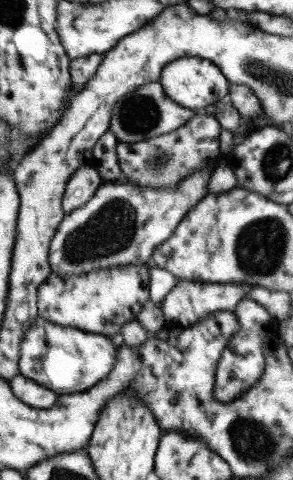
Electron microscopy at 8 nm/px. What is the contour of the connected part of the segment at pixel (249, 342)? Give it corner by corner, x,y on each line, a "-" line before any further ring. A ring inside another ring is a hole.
242,298
231,311
239,323
238,329
230,340
225,343
215,371
214,391
215,400
226,403
244,393
259,377
264,369
263,351
261,345
265,341
267,328
275,324
268,312
255,301

